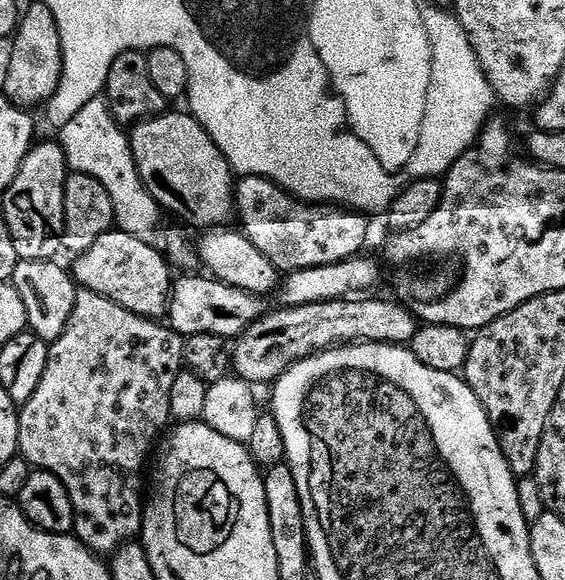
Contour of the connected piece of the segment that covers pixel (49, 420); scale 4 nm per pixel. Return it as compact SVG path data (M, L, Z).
M81 290L78 291L75 310L67 322L65 333L58 340L52 341L49 349L47 370L43 370L43 378L39 382L35 394L20 409L17 426L17 442L20 455L22 457L25 455L26 462L33 464L29 466L55 474L55 478L59 478L59 482L63 482L73 507L73 532L77 539L92 552L112 554L121 545L130 543L141 531L141 518L143 515L141 471L144 470L145 463L149 460L149 451L152 450L157 435L164 430L165 423L170 423L169 395L177 373L182 369L184 355L185 340L172 328L158 322L156 319L137 316L123 306L117 305L114 301L99 295L99 293Z

